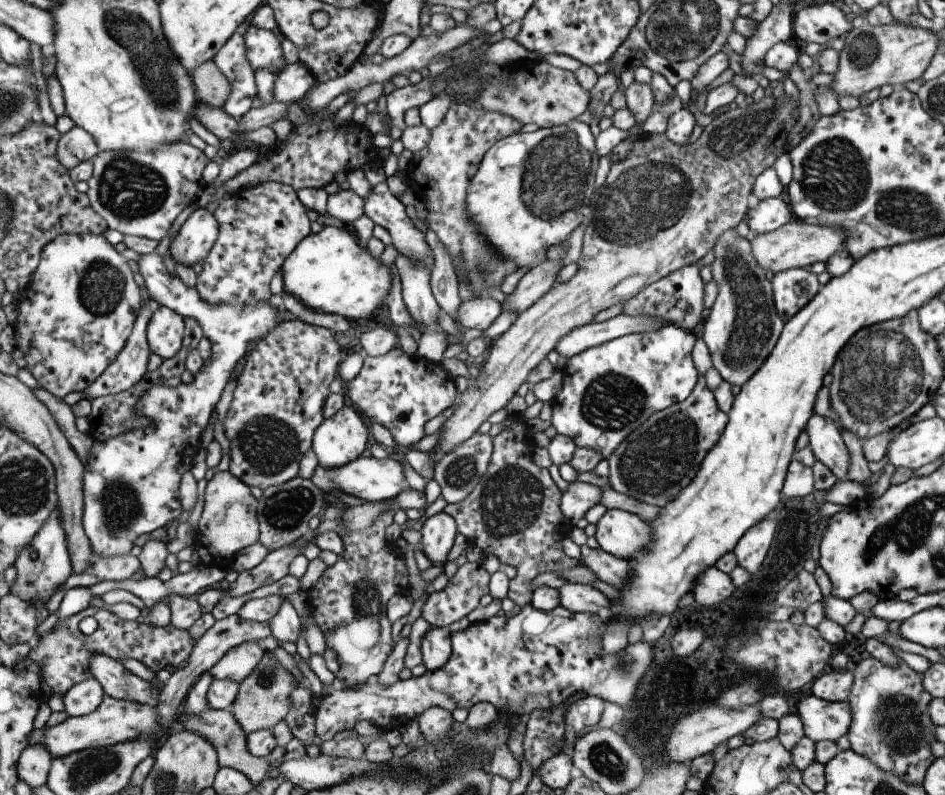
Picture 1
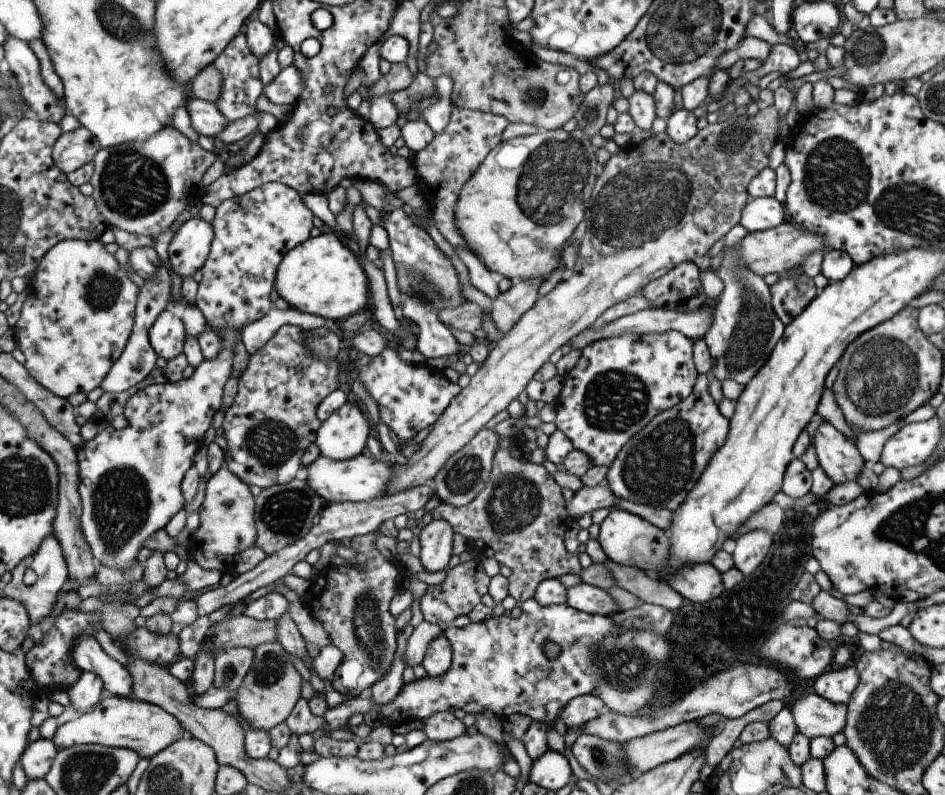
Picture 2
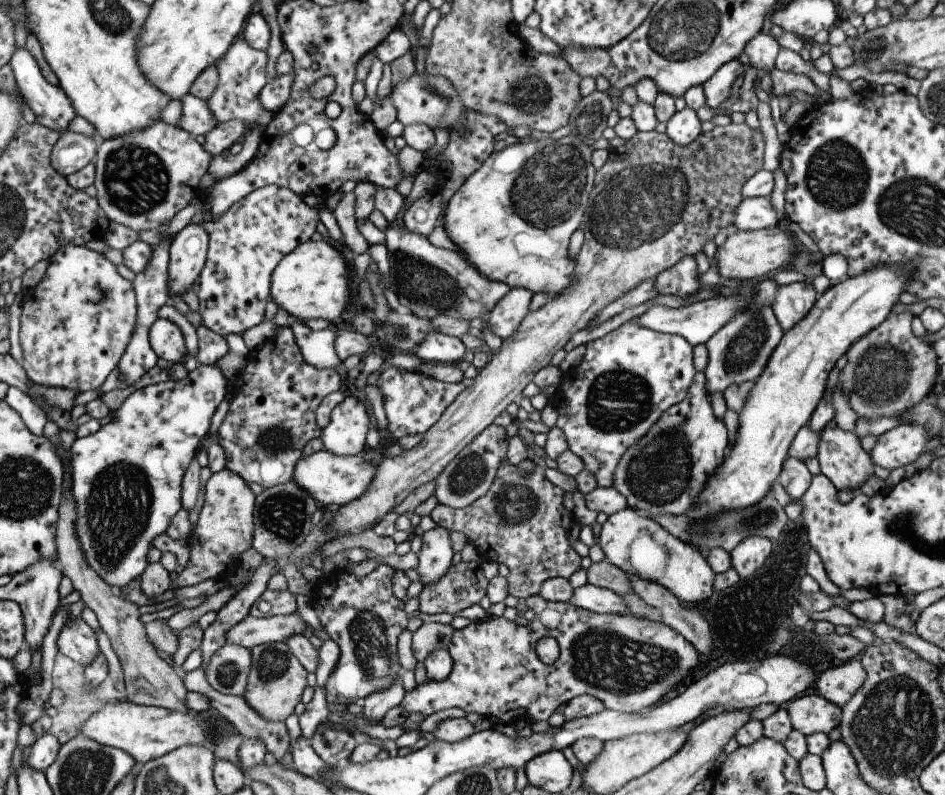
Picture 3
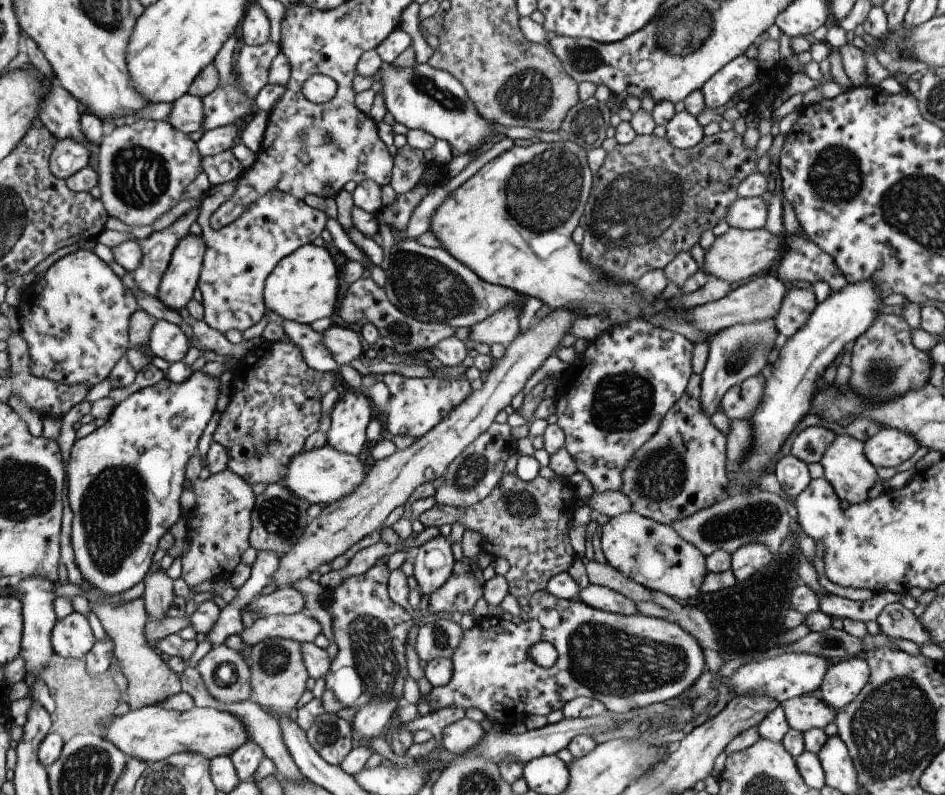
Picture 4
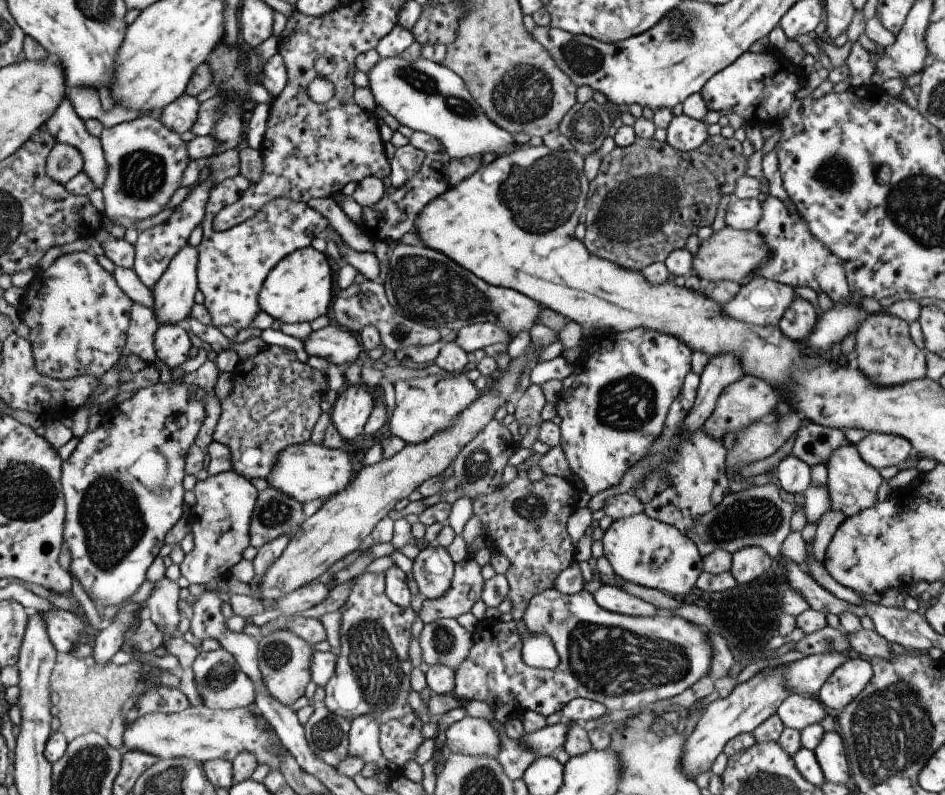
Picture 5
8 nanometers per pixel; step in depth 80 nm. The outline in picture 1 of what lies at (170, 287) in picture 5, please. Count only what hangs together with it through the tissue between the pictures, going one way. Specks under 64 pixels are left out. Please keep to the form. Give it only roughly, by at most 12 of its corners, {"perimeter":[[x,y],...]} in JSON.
{"perimeter":[[204,207],[191,212],[171,240],[175,262],[205,259],[218,232]]}

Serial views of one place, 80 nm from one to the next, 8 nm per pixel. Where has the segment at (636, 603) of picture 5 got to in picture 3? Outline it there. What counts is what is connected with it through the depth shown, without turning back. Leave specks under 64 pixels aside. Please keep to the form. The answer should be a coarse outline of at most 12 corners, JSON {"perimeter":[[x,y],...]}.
{"perimeter":[[574,588],[569,603],[594,613],[627,615],[611,589]]}

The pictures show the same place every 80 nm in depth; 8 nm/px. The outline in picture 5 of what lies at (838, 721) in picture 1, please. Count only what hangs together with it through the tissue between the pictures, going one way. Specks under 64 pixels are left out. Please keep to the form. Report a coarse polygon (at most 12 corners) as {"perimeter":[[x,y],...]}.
{"perimeter":[[793,693],[776,715],[783,727],[800,731],[819,723],[826,708]]}

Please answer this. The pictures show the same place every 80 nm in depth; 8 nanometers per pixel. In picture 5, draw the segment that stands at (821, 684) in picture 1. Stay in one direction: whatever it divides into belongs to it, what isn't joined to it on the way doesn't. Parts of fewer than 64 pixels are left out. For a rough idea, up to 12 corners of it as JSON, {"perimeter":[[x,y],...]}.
{"perimeter":[[852,655],[817,691],[830,713],[865,688],[871,665]]}

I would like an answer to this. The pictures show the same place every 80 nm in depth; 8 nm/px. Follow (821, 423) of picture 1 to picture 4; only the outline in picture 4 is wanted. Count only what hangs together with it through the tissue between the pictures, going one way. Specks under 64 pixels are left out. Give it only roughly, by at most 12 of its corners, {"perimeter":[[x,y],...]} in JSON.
{"perimeter":[[836,435],[819,464],[840,502],[879,480],[862,442]]}

